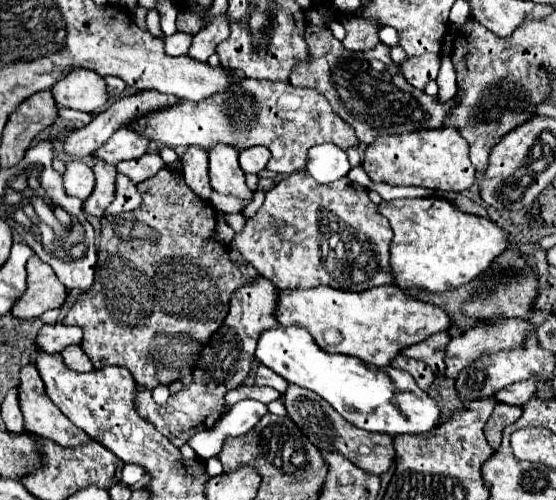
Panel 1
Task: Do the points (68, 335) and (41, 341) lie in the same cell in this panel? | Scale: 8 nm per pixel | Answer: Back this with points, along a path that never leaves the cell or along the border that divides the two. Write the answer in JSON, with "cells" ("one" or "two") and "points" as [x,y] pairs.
{"cells":"one","points":[[49,345]]}

